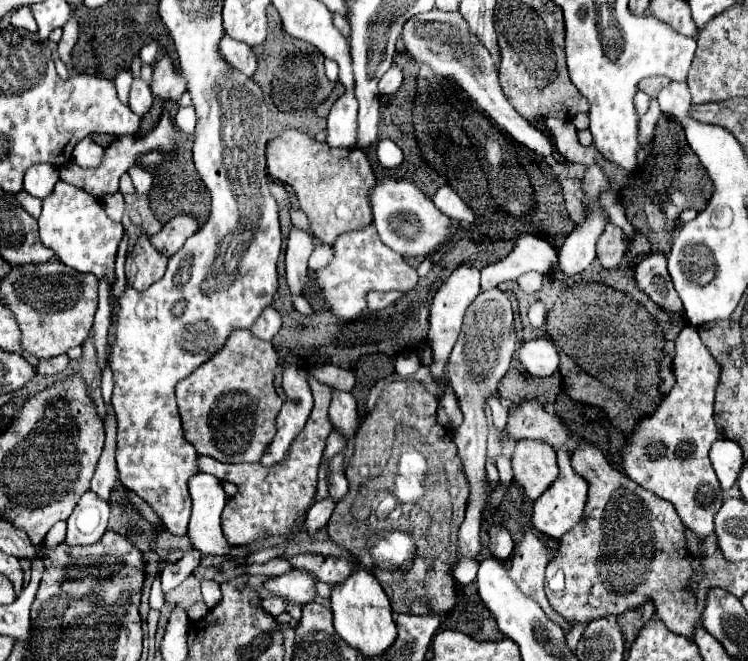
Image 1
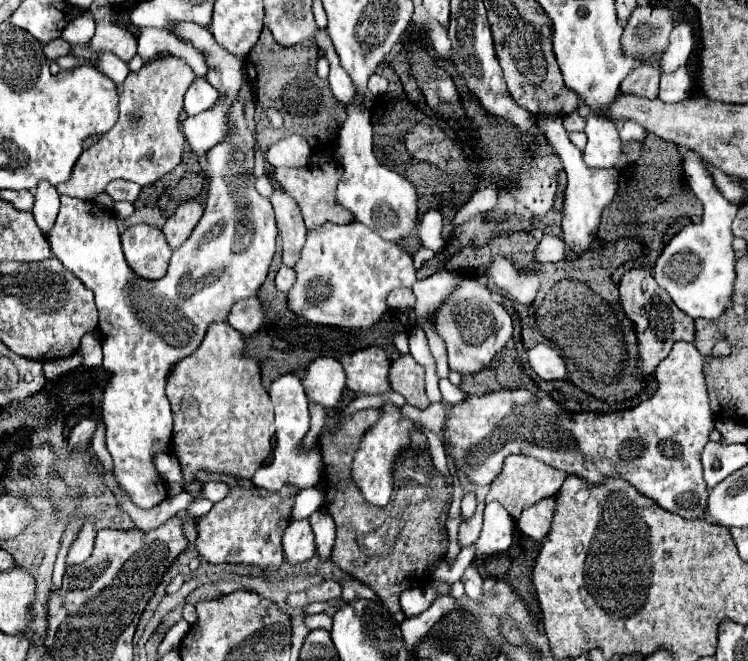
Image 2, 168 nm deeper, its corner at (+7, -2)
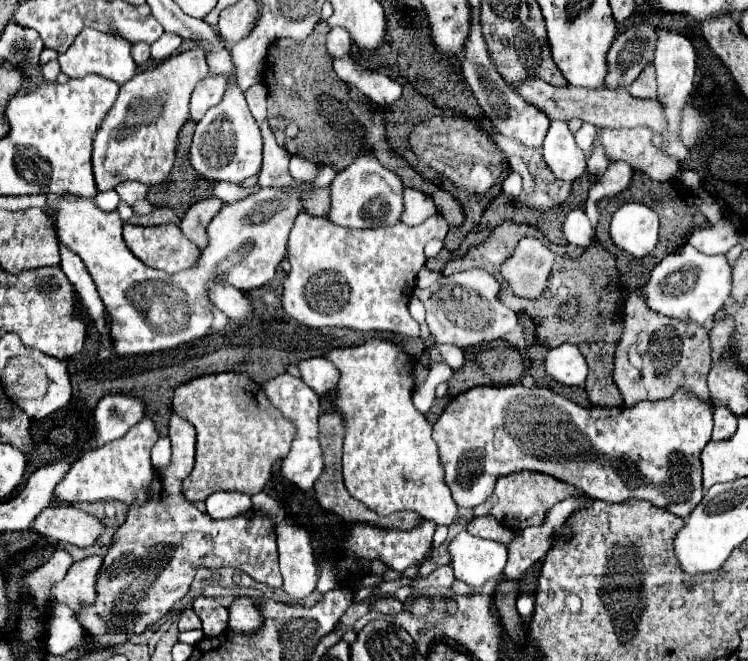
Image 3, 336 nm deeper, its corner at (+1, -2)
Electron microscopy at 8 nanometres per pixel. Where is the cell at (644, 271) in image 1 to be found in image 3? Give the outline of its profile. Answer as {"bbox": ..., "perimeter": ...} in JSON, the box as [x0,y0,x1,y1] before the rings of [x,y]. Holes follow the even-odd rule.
{"bbox":[614,294,710,408],"perimeter":[[[630,294],[624,306],[624,332],[614,354],[614,382],[624,398],[624,406],[632,408],[642,400],[666,400],[676,390],[686,388],[696,398],[708,402],[710,392],[706,376],[710,370],[710,340],[708,332],[698,324],[680,324],[652,312],[644,304],[644,296]]]}

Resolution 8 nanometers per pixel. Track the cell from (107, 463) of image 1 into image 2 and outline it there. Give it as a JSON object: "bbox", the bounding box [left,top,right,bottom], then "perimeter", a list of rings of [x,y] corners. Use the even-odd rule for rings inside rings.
{"bbox":[68,518,96,564],"perimeter":[[[90,518],[84,532],[80,532],[78,540],[72,544],[72,548],[68,552],[68,564],[86,560],[90,556],[90,552],[92,552],[94,540],[96,540],[96,528],[94,528],[94,518]]]}

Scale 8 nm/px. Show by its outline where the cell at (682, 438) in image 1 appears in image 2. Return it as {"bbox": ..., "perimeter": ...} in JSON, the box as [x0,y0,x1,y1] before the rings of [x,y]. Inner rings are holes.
{"bbox":[444,342,730,520],"perimeter":[[[674,342],[670,354],[656,366],[654,378],[658,380],[658,390],[652,398],[640,402],[638,406],[614,412],[614,414],[568,414],[560,412],[560,406],[548,394],[532,394],[524,388],[498,390],[486,396],[468,396],[464,402],[450,410],[450,418],[444,424],[444,434],[448,448],[452,452],[458,474],[464,474],[472,484],[492,482],[500,470],[502,462],[510,454],[526,454],[548,466],[560,468],[566,474],[576,474],[590,484],[602,482],[602,476],[622,476],[640,494],[652,498],[658,506],[674,512],[686,520],[704,518],[708,504],[708,486],[702,476],[700,452],[714,430],[714,414],[708,404],[708,388],[704,380],[706,366],[714,358],[724,358],[730,354],[730,342],[718,342],[710,356],[696,350],[692,342]]]}

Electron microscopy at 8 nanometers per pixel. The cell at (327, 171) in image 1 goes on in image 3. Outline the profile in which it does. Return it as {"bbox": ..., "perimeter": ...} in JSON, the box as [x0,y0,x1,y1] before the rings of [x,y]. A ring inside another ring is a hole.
{"bbox":[304,188,328,216],"perimeter":[[[318,188],[304,194],[304,210],[314,216],[324,216],[328,212],[328,188]]]}

